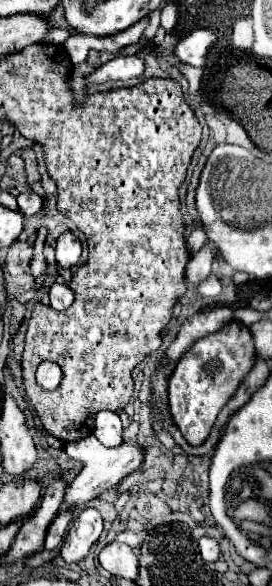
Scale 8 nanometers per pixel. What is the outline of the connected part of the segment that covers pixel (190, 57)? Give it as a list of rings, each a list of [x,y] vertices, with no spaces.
[[[197,28],[187,38],[179,40],[175,46],[175,56],[183,64],[191,64],[201,68],[205,64],[209,48],[217,42],[217,34],[211,28]]]

